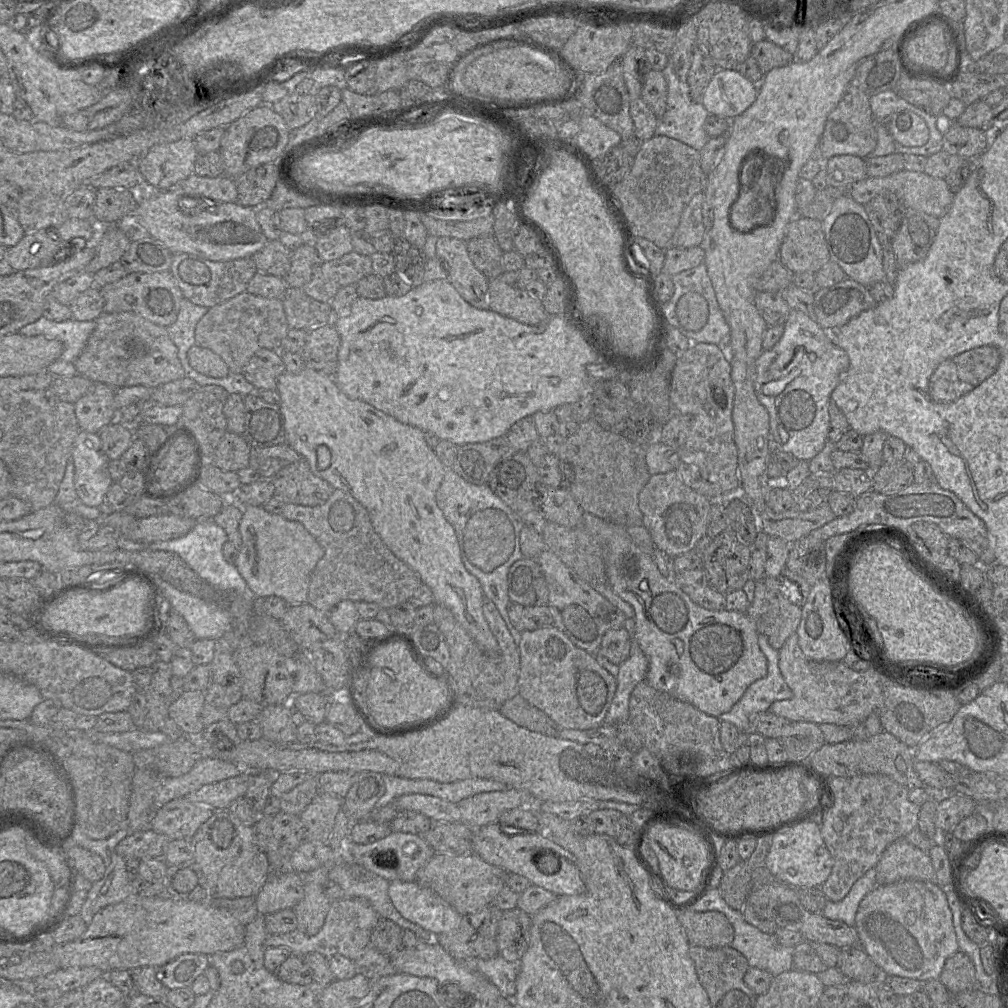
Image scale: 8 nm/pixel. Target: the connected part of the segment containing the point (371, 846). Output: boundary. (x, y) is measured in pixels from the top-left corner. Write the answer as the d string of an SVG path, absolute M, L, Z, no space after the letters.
M392 831L382 839L368 844L347 841L345 850L352 856L355 863L389 882L415 881L417 872L435 854L435 851L425 840L424 836L395 831Z

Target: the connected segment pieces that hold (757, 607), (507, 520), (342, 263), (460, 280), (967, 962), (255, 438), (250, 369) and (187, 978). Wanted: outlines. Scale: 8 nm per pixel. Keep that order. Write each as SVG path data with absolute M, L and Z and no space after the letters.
M764 576L755 584L753 601L745 612L755 623L758 634L765 635L768 643L779 650L796 632L802 615L802 606L791 603L781 592L777 578Z
M447 468L443 480L436 492L436 502L446 520L453 526L460 548L465 569L479 581L484 596L496 606L506 623L516 645L520 643L521 632L516 630L508 616L508 572L513 563L523 558L520 549L520 532L524 526L522 520L490 489L487 484L475 485L464 480L451 468Z
M353 250L340 258L323 262L302 290L317 301L330 303L341 288L355 285L372 273L371 257Z
M452 237L437 238L436 257L447 270L447 280L465 301L477 309L489 309L490 280L473 264L467 242Z
M961 950L946 959L939 980L951 995L980 988L975 977L974 964Z
M256 392L244 397L246 423L243 437L251 447L286 443L285 419L279 405L270 404Z
M261 348L243 370L244 377L257 390L276 390L277 381L286 371L280 351Z
M184 954L157 968L156 978L170 990L190 987L209 965L207 955Z

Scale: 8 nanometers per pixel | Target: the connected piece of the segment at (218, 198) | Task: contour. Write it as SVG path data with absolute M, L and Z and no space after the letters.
M193 173L172 188L181 188L184 196L198 199L192 202L196 204L203 201L200 198L209 198L217 203L235 203L238 197L234 179L226 175L210 178Z

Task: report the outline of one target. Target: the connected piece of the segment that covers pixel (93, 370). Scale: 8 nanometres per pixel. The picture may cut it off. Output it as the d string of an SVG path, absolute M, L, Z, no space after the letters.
M103 312L95 320L95 329L76 359L75 368L79 375L94 383L104 383L113 388L147 386L154 389L185 377L184 368L178 358L178 348L170 339L166 327L152 323L134 312Z

